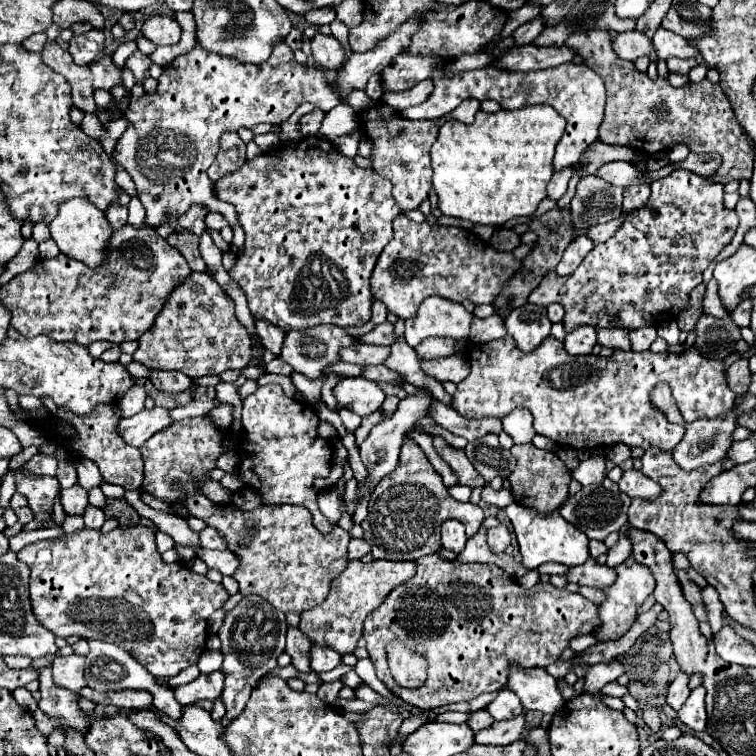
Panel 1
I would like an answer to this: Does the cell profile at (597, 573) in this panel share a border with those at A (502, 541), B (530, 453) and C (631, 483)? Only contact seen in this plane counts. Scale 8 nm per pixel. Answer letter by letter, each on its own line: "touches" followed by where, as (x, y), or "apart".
A: apart
B: apart
C: apart

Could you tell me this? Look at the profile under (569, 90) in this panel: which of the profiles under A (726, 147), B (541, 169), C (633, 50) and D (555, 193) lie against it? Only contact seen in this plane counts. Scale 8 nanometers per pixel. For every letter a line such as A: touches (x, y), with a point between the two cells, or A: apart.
A: touches (606, 95)
B: touches (557, 112)
C: apart
D: touches (563, 170)

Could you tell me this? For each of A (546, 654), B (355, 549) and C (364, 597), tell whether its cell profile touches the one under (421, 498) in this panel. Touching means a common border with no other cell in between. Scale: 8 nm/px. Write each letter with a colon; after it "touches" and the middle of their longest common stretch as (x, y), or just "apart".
A: touches (425, 555)
B: touches (368, 543)
C: touches (394, 561)

